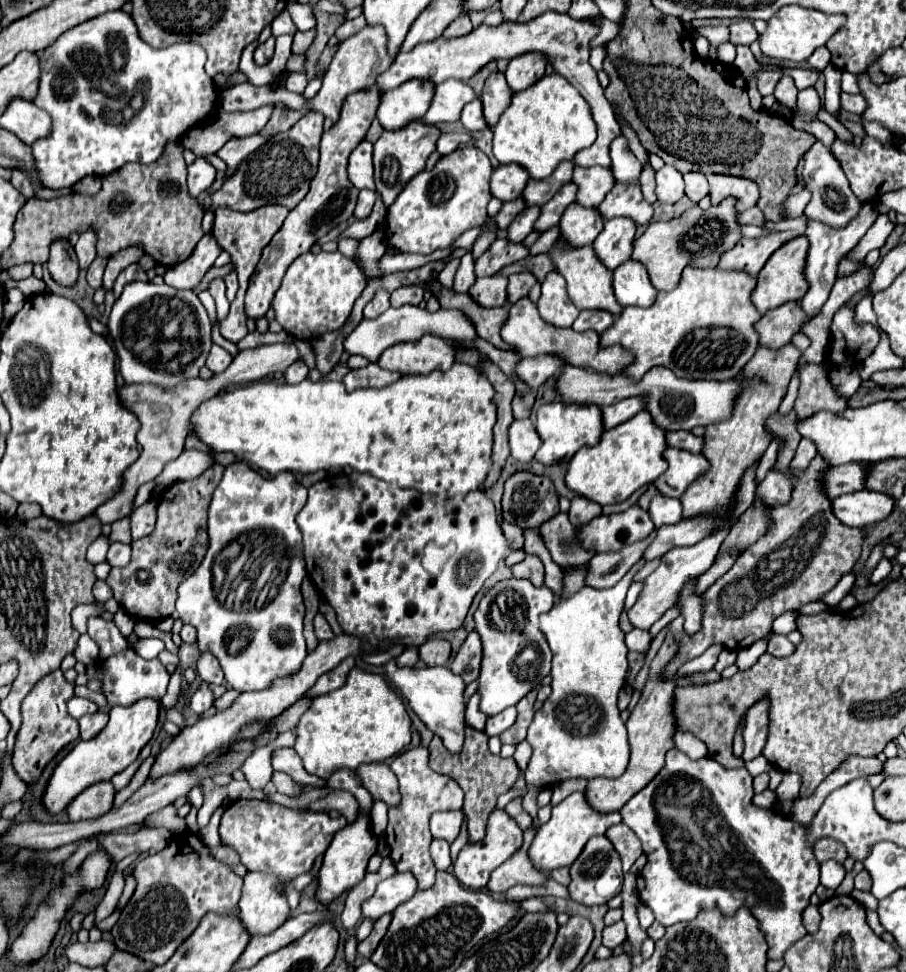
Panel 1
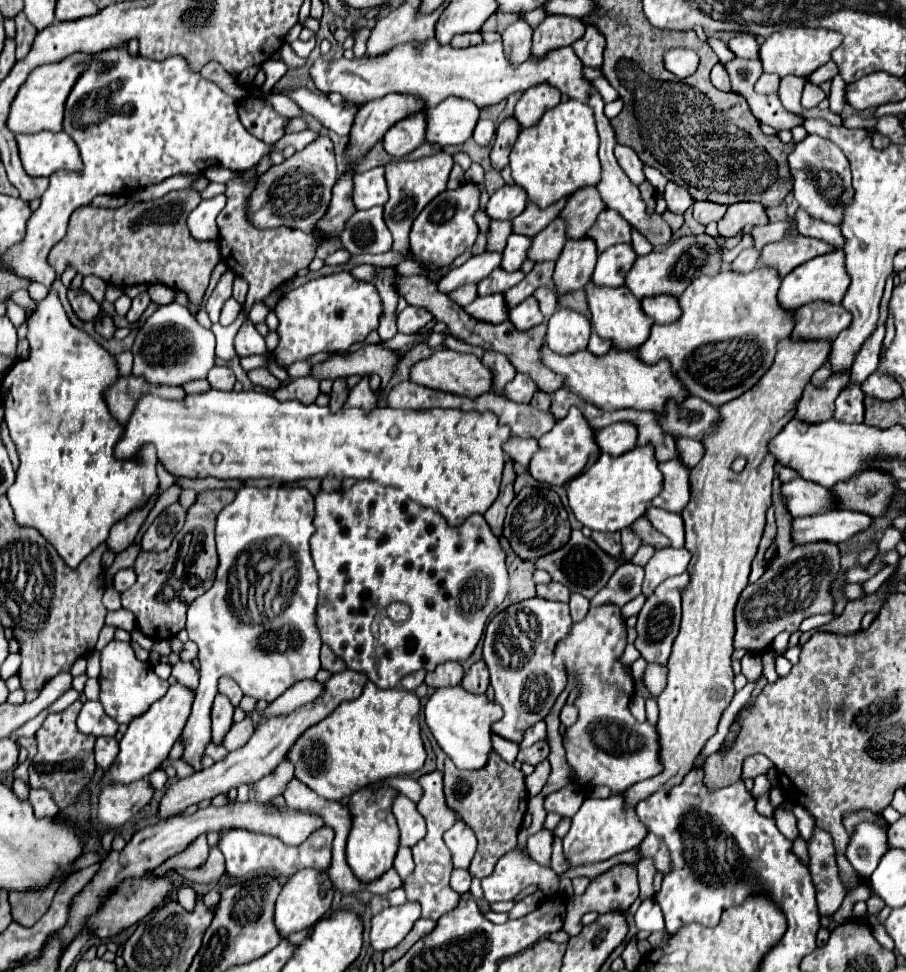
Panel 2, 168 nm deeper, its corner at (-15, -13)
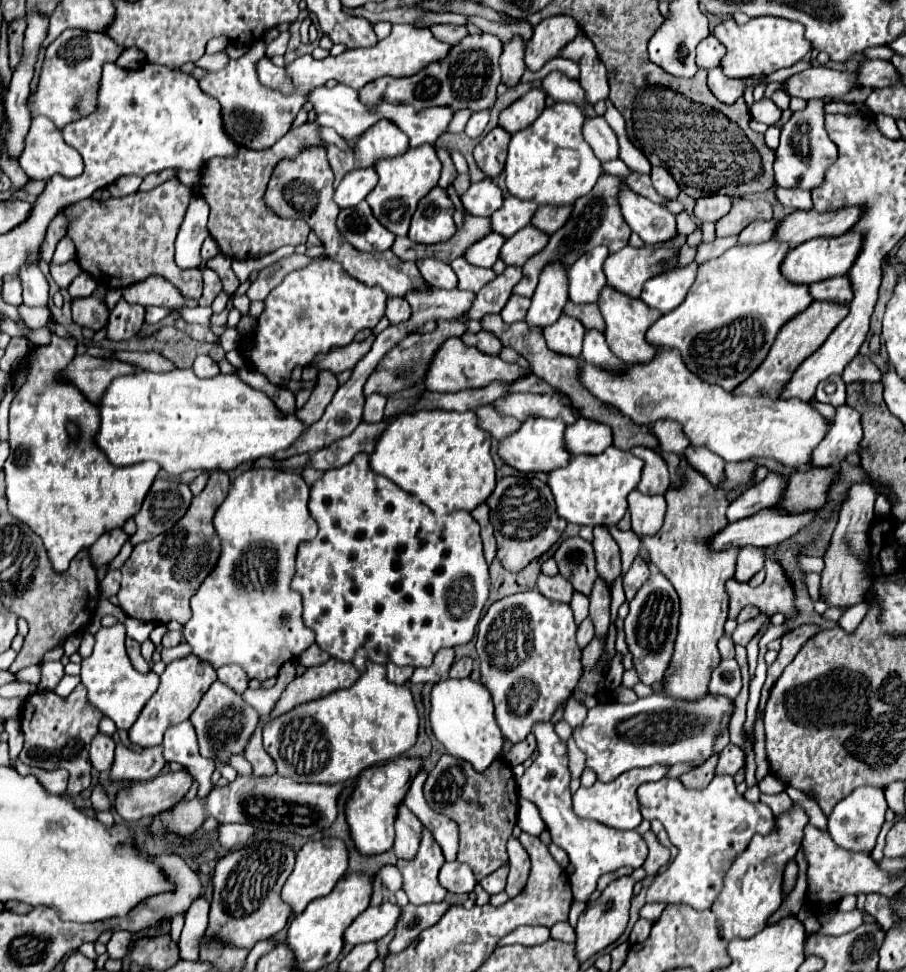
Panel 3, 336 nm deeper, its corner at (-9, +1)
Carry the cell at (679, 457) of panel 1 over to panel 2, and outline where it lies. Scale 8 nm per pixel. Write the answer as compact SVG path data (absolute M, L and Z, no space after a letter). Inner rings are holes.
M667 460L659 464L659 470L663 472L663 492L651 500L653 506L669 510L669 512L681 512L685 504L689 502L689 470L679 464L679 460Z

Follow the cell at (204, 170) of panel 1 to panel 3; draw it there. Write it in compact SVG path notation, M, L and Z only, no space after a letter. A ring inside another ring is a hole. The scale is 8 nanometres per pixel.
M193 194L183 218L183 224L177 234L175 242L175 262L181 268L193 268L201 266L201 244L209 236L207 230L207 216L209 216L209 204L205 198Z

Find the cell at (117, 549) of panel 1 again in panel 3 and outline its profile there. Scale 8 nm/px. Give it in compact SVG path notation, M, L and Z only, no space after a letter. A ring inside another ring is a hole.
M109 570L107 576L101 580L101 596L109 598L117 594L119 584L121 584L121 570Z

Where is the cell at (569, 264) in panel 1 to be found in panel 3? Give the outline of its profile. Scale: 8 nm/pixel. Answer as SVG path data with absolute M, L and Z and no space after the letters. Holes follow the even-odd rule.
M603 286L603 290L599 292L599 310L601 316L605 320L605 340L611 348L611 352L621 358L623 362L649 362L655 354L655 346L645 342L645 332L647 328L661 316L659 310L653 310L649 306L645 306L645 302L641 302L639 298L629 298L627 294L621 294L619 290L615 290L613 286Z

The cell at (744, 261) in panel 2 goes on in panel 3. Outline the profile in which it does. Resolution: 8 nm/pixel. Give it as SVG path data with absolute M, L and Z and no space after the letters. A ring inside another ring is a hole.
M769 220L769 222L751 222L745 230L741 230L739 234L739 244L761 244L773 238L773 226L777 226L777 220Z

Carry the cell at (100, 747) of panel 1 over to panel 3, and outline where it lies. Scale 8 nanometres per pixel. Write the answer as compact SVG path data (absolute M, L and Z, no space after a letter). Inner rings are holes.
M193 654L167 664L165 672L161 674L161 684L159 684L157 692L149 698L149 702L143 706L139 718L135 720L135 724L129 728L129 742L139 748L149 748L149 746L161 744L165 730L181 720L187 720L191 716L191 712L197 708L201 696L207 692L207 688L215 680L217 680L215 670L211 666L205 666L203 662L197 662L197 658L193 658Z

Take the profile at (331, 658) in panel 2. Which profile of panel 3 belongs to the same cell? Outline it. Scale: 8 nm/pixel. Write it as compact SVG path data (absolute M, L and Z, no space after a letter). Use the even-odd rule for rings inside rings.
M313 644L313 646L309 646L309 650L305 650L305 654L301 654L301 658L299 658L297 662L309 668L309 666L325 664L329 658L331 658L331 656L329 656L325 650L321 650L317 644Z

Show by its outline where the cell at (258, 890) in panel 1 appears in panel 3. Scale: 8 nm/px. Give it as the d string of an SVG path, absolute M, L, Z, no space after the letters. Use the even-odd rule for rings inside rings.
M323 838L323 840L307 842L297 854L295 868L289 874L289 878L281 890L281 898L283 898L283 902L287 902L291 906L293 914L299 914L315 898L327 896L333 890L333 886L337 884L337 880L345 874L345 870L347 870L347 848L339 838Z

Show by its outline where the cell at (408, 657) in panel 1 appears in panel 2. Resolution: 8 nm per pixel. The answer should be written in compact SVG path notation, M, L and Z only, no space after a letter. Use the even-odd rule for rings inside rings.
M419 670L419 672L415 672L415 674L407 674L403 680L401 680L401 686L405 688L405 690L415 690L417 686L421 686L423 684L423 678L425 678L425 670Z

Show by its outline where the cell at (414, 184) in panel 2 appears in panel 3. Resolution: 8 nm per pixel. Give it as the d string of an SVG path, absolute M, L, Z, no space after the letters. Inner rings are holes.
M423 144L417 148L409 148L401 156L393 158L381 158L375 164L375 170L379 174L379 184L373 188L373 192L367 196L367 202L375 214L375 218L393 234L405 236L409 230L411 216L417 208L417 202L433 188L437 186L439 174L441 174L441 160L437 158L437 150L433 144Z

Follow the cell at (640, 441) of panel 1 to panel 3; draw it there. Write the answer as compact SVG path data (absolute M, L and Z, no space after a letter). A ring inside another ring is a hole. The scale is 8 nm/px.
M609 446L609 450L591 456L581 454L573 456L569 466L557 468L549 472L549 488L555 496L557 514L565 518L571 524L587 524L587 526L613 526L617 524L625 512L627 512L627 496L631 490L637 488L641 480L641 470L645 462L633 456L631 452L619 450L615 446Z

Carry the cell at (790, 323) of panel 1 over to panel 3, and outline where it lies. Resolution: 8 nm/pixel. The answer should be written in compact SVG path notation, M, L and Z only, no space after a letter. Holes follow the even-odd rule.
M837 276L829 278L823 282L815 282L809 286L809 294L813 300L819 302L839 302L839 304L849 304L853 298L853 290L849 284L847 276Z

